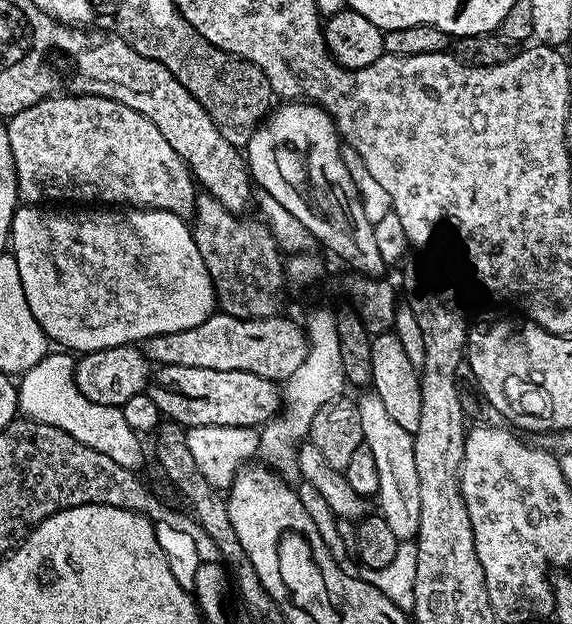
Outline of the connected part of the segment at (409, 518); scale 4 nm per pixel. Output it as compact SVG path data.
M363 391L357 397L361 415L363 444L373 451L373 460L377 462L377 479L379 492L377 513L389 523L390 530L399 537L400 542L407 543L419 532L421 519L421 483L417 483L417 459L415 458L415 439L405 427L401 427L385 411L381 399L373 391Z

